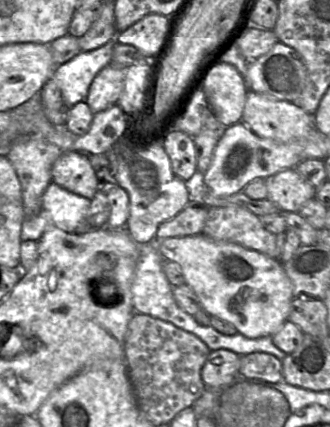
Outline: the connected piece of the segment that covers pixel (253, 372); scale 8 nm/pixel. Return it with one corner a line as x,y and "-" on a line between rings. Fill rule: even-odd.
264,352
241,356
239,374
247,378
259,379
269,383
285,383
282,361

